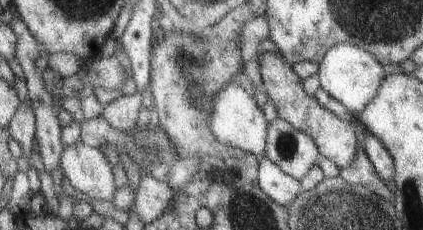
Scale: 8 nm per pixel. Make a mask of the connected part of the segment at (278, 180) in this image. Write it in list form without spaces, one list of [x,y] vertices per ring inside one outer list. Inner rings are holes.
[[[262,157],[258,161],[257,181],[262,193],[282,207],[287,206],[294,197],[300,195],[298,180],[287,176],[271,161]]]

